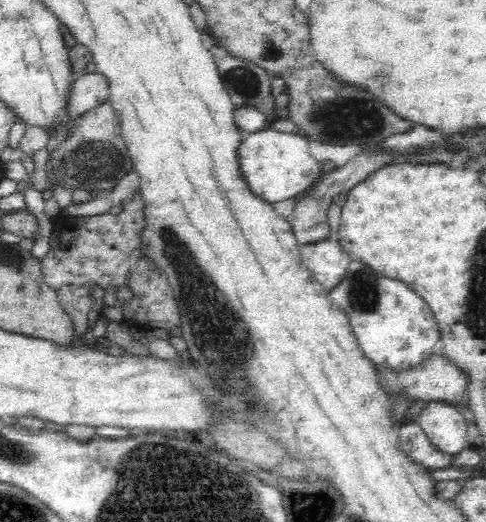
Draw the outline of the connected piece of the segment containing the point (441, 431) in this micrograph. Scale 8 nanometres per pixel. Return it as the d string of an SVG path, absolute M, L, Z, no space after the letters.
M440 402L429 403L414 422L422 427L438 452L453 457L469 448L466 438L469 424L464 414L455 406Z

